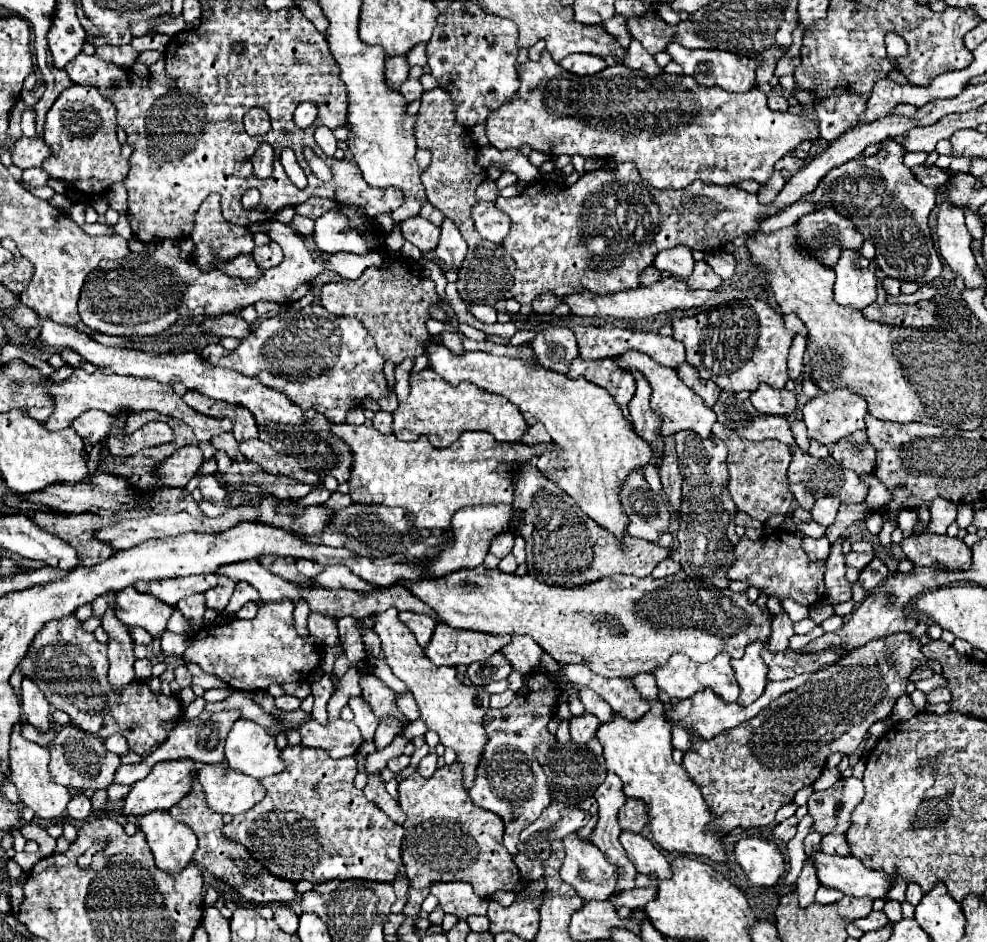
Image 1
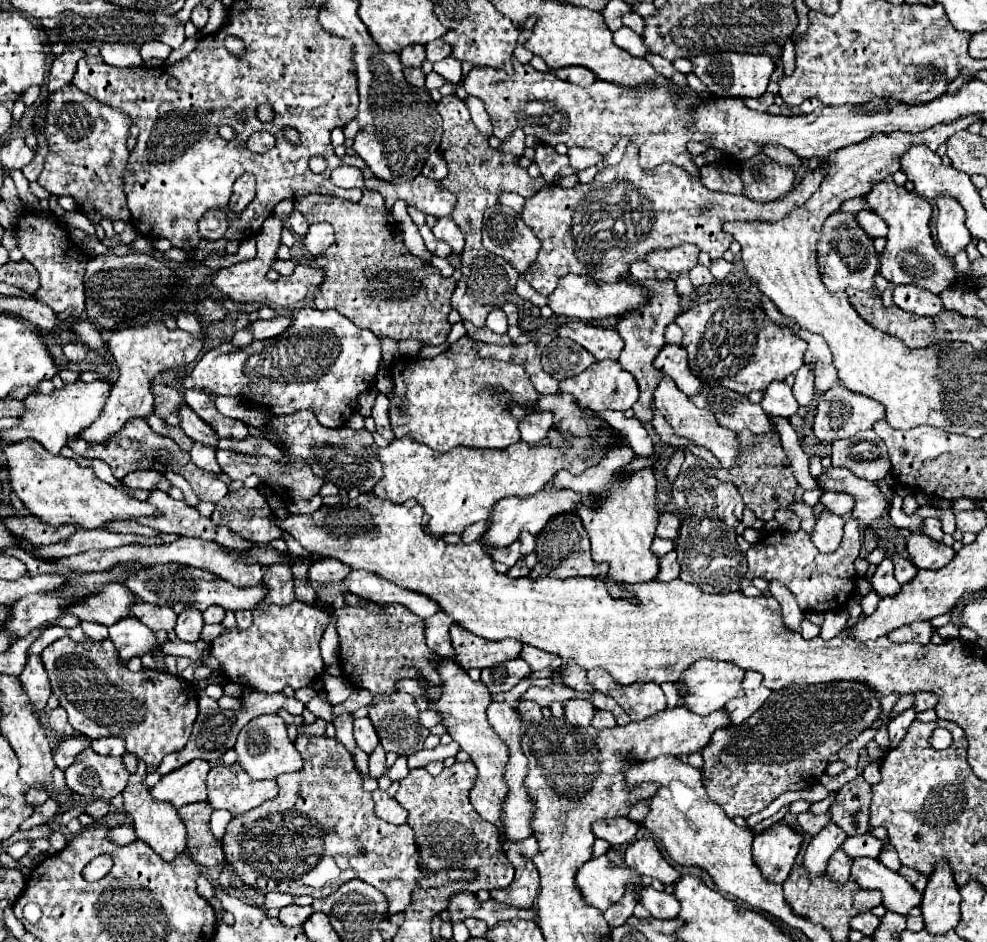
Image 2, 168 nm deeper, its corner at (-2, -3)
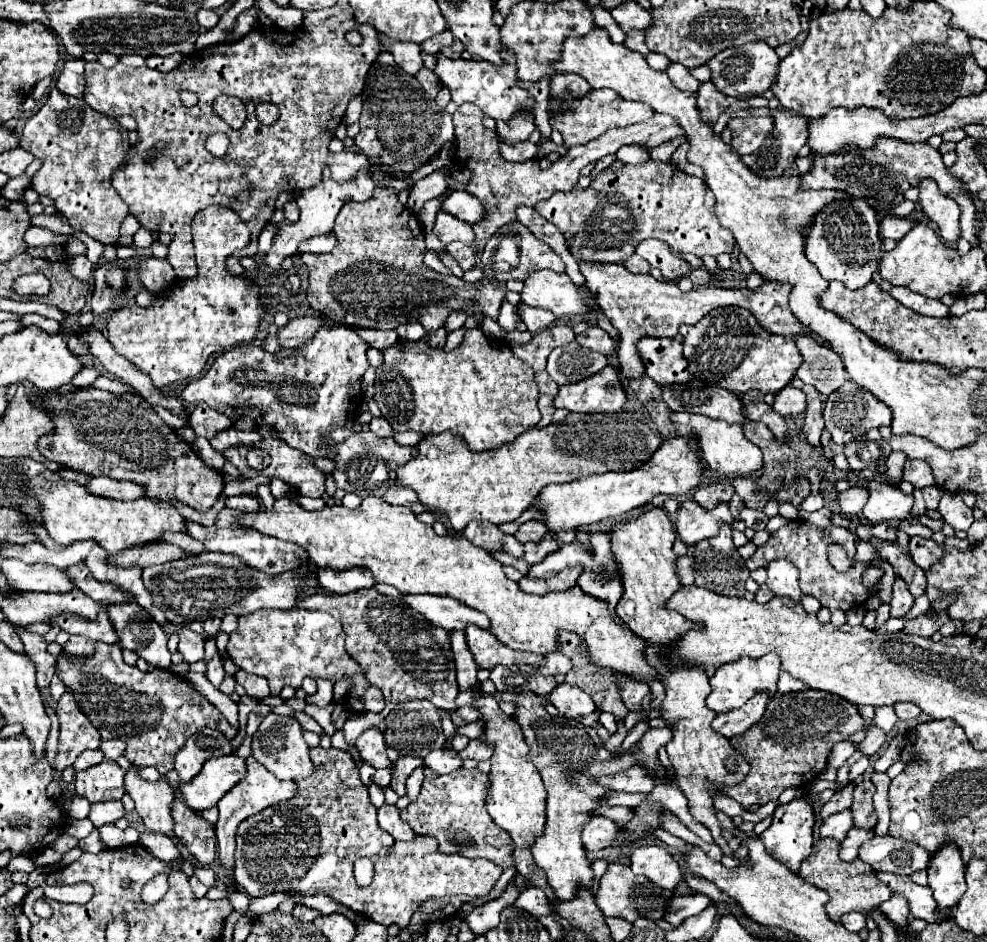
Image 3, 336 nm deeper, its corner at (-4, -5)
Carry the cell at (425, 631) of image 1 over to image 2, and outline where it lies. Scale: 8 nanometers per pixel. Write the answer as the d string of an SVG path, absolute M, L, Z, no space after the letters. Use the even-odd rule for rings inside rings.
M439 611L427 619L427 629L425 629L427 645L441 659L455 659L453 657L453 645L449 641L449 627L451 625L453 625L453 619L443 611Z

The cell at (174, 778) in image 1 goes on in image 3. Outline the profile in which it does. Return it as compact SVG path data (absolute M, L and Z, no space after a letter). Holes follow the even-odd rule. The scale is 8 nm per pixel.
M225 755L209 759L189 783L179 783L183 803L195 811L211 809L245 775L245 759Z

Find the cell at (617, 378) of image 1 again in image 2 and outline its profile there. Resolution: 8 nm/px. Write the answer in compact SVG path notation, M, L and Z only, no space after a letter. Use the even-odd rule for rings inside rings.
M597 361L595 365L591 365L583 373L569 377L569 379L563 379L559 383L559 391L573 395L577 405L591 409L591 411L605 411L605 409L627 411L633 407L633 403L639 397L639 389L637 389L635 379L631 377L631 373L621 369L621 365L617 361Z

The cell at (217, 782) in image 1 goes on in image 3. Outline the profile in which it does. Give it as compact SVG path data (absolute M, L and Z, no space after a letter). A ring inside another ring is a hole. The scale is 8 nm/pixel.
M247 757L245 759L245 765L247 765L247 775L237 783L233 785L223 797L221 801L217 803L217 809L219 809L219 821L215 825L215 833L217 833L217 855L219 855L219 861L223 863L223 867L227 869L229 875L233 875L233 851L235 851L235 831L239 827L239 823L243 819L247 819L249 815L255 815L259 811L263 811L265 807L271 807L275 803L281 803L281 801L287 801L291 799L293 795L297 795L297 787L293 781L281 781L277 779L275 775L271 775L261 763L257 763L253 757Z

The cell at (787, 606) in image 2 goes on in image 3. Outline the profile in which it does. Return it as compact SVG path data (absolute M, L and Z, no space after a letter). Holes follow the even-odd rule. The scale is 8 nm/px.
M775 561L767 565L767 587L779 597L789 597L793 603L799 603L801 599L799 573L787 561Z

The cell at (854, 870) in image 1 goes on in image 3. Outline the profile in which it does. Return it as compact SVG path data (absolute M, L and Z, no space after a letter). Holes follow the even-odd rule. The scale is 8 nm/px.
M875 873L893 893L903 895L909 901L911 915L931 921L943 921L943 917L937 915L937 903L933 899L933 891L929 887L921 887L913 883L909 877L903 875L891 875L891 873ZM935 917L935 919L933 919Z

